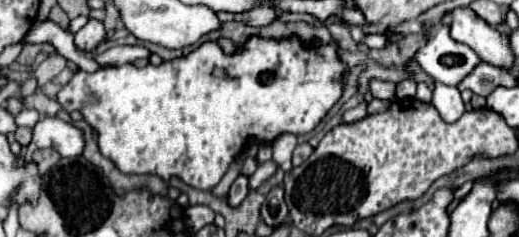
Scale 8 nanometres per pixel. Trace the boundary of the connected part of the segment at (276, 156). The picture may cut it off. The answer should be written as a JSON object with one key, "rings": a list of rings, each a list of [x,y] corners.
{"rings":[[[281,133],[275,141],[273,141],[273,161],[283,169],[283,171],[291,171],[291,155],[293,149],[297,147],[297,137],[293,133]]]}

